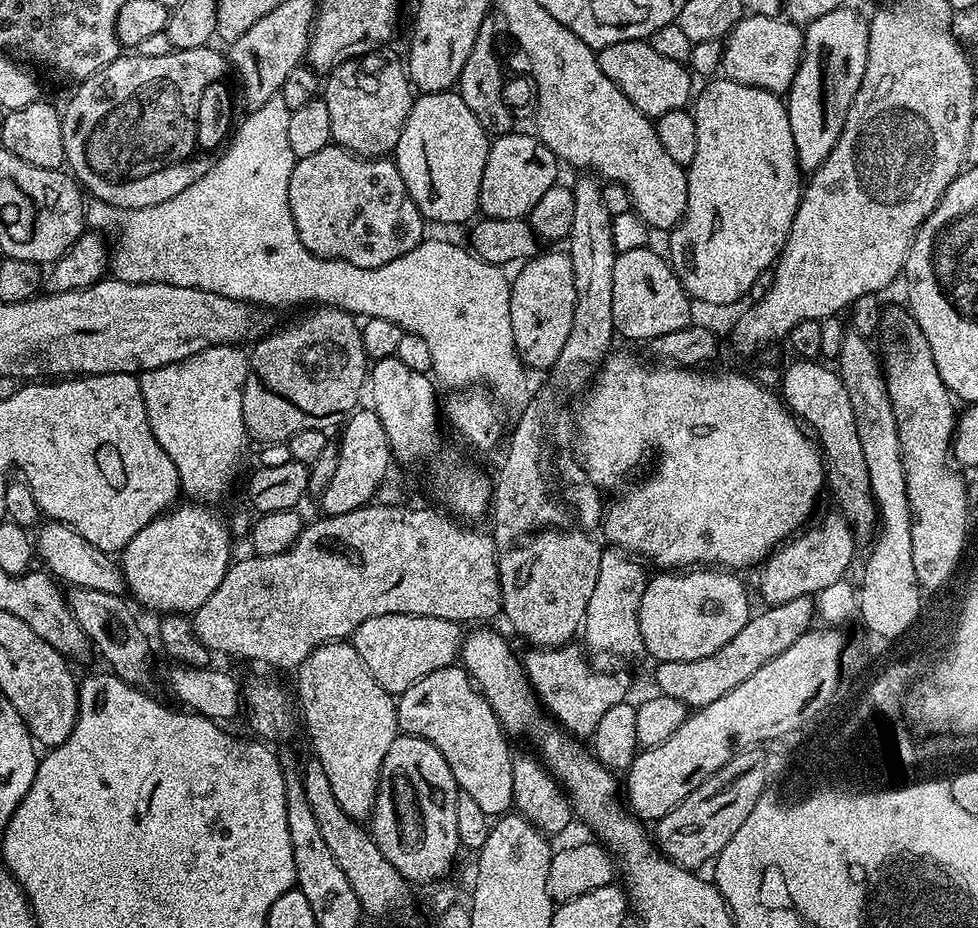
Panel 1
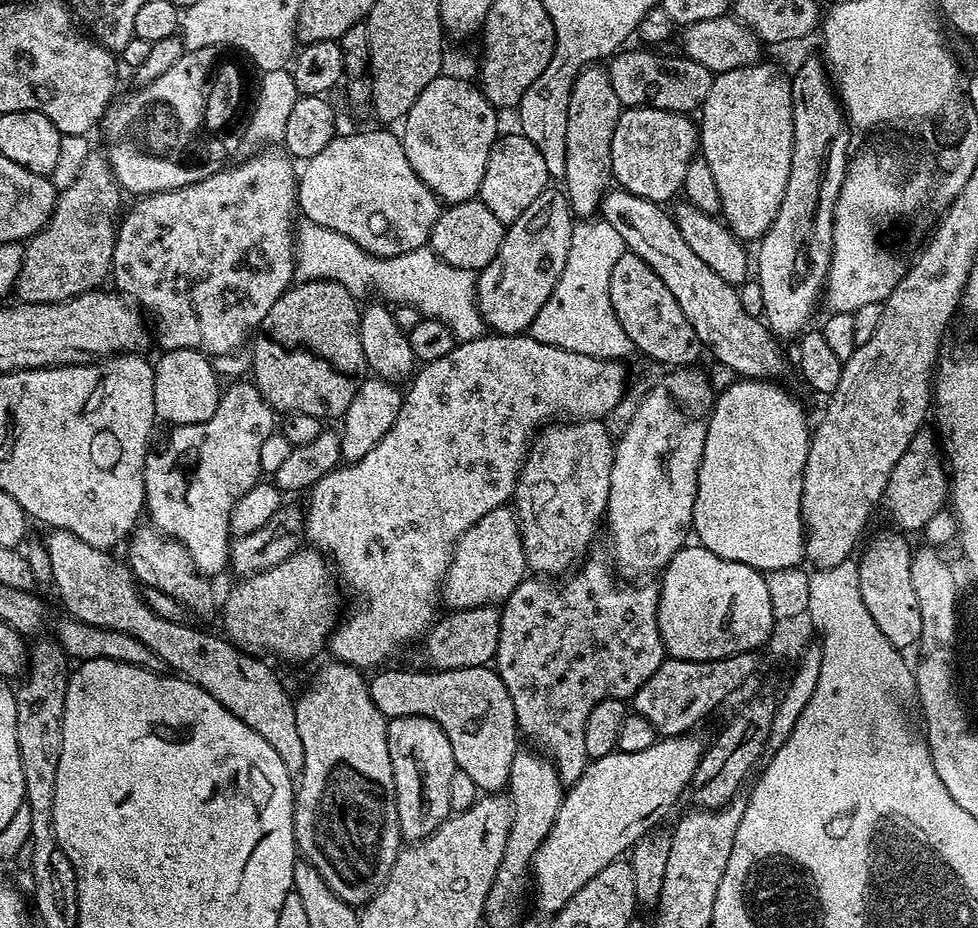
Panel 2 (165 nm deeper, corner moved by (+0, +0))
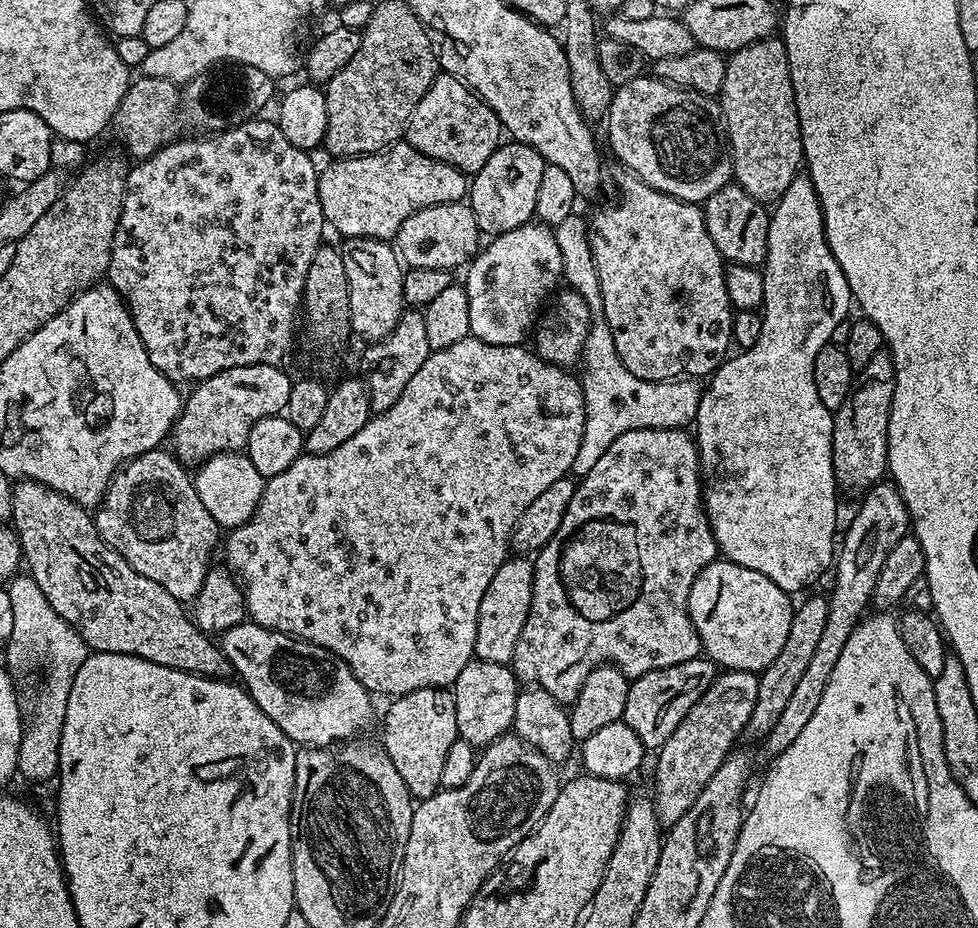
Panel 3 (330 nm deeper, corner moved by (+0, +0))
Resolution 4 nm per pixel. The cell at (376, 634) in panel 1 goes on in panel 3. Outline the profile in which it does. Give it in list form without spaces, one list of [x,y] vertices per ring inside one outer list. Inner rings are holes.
[[[516,554],[504,561],[494,574],[486,594],[482,594],[482,606],[478,606],[478,634],[474,638],[475,659],[511,665],[514,646],[518,646],[518,634],[526,626],[530,614],[530,598],[534,590],[533,561],[527,555]]]

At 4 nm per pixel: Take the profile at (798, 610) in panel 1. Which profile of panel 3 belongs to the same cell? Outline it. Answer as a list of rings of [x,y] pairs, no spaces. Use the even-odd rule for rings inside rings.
[[[697,658],[635,677],[628,685],[624,724],[630,726],[634,734],[638,734],[645,749],[659,749],[666,742],[666,738],[670,738],[670,734],[678,730],[678,722],[682,722],[686,714],[690,714],[690,706],[694,706],[698,698],[706,694],[708,687],[716,681],[717,675],[717,665],[707,658]]]

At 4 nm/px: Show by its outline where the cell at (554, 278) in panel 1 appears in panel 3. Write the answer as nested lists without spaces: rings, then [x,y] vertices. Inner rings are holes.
[[[573,214],[565,218],[563,222],[554,225],[554,231],[558,238],[558,250],[562,250],[563,279],[568,280],[567,287],[577,292],[584,299],[584,305],[590,313],[590,323],[582,345],[582,365],[584,364],[584,376],[582,375],[582,387],[584,389],[584,429],[578,446],[578,454],[572,463],[572,472],[577,477],[582,477],[598,463],[598,458],[606,454],[607,448],[614,443],[614,438],[622,438],[628,430],[646,430],[647,428],[683,428],[687,429],[693,423],[698,414],[698,402],[702,391],[701,385],[695,379],[681,378],[678,380],[643,380],[630,370],[618,358],[618,350],[614,350],[614,334],[610,334],[610,326],[604,317],[602,310],[602,290],[598,286],[598,270],[594,266],[594,254],[590,250],[588,241],[589,221]]]

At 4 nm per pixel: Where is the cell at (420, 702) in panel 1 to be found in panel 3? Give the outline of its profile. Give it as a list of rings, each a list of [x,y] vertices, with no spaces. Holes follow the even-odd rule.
[[[473,658],[466,670],[458,674],[454,685],[459,739],[470,742],[480,750],[505,735],[514,722],[517,691],[516,674],[509,665]]]

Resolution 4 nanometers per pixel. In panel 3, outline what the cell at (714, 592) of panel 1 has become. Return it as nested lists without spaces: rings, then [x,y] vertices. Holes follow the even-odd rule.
[[[717,558],[694,578],[688,595],[688,616],[700,638],[703,655],[713,664],[733,672],[761,673],[778,658],[790,635],[794,604],[766,574],[746,570],[734,562]]]

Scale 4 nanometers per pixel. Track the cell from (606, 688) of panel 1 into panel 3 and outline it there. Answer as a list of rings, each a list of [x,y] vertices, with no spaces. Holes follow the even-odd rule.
[[[683,428],[628,430],[626,434],[622,434],[622,438],[614,438],[614,443],[607,448],[606,454],[602,454],[602,458],[598,458],[598,463],[586,475],[579,477],[574,498],[570,498],[570,506],[566,506],[566,514],[562,514],[562,526],[554,530],[554,538],[550,538],[546,546],[535,553],[530,614],[526,618],[526,626],[522,626],[522,634],[518,634],[518,646],[514,646],[514,658],[510,665],[517,681],[546,690],[550,698],[554,698],[559,704],[570,706],[578,698],[586,678],[590,678],[593,670],[603,664],[613,665],[624,676],[635,678],[647,672],[697,659],[702,649],[700,638],[688,616],[688,595],[690,588],[694,586],[696,575],[717,559],[717,556],[716,539],[708,521],[708,511],[704,509],[704,485],[695,439]]]

